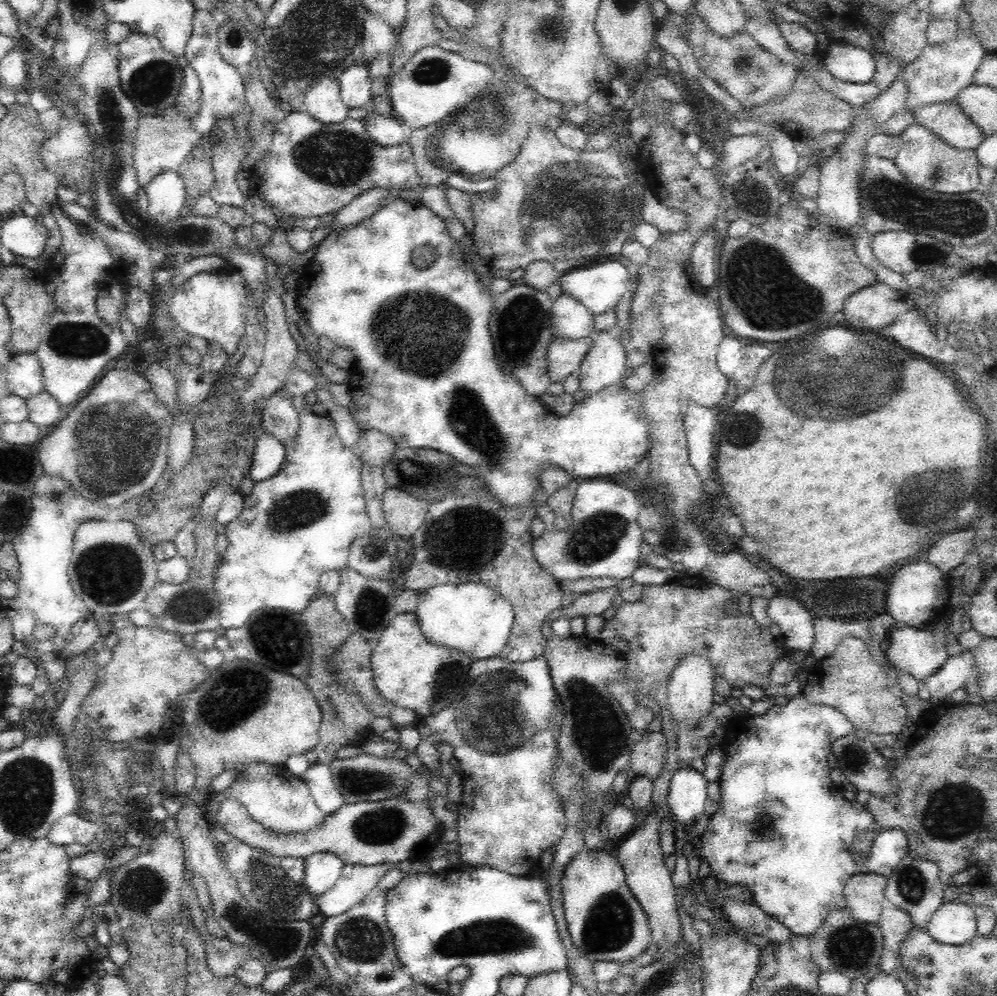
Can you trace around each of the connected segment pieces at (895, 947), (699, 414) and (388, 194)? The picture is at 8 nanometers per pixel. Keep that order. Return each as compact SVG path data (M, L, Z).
M886 905L877 925L881 928L883 935L883 956L878 965L884 973L898 971L902 968L900 946L914 927L912 917L894 905Z
M686 400L682 404L683 426L687 435L688 455L692 467L702 480L708 480L712 472L714 456L714 432L716 432L716 412Z
M391 186L390 188L368 188L335 213L333 228L346 228L352 224L358 224L376 214L380 208L394 199L402 198L394 195Z

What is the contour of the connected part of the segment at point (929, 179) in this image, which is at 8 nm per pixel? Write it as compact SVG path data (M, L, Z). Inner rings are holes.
M918 123L908 126L902 134L899 134L899 137L902 140L901 147L893 161L898 170L912 184L916 184L924 190L948 192L952 195L961 195L979 188L981 164L974 150L954 148L938 138L937 134Z

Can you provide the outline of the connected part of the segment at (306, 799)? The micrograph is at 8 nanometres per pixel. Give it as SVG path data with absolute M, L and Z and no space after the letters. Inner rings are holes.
M250 762L250 764L244 764L234 782L227 788L226 797L239 800L256 822L282 834L312 830L320 826L326 816L312 798L308 784L301 777L292 774L285 763Z

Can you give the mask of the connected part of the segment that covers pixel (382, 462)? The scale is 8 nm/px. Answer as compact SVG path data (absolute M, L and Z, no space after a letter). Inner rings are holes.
M361 430L358 442L354 444L352 452L364 465L382 470L392 460L392 456L396 452L396 443L384 432Z

